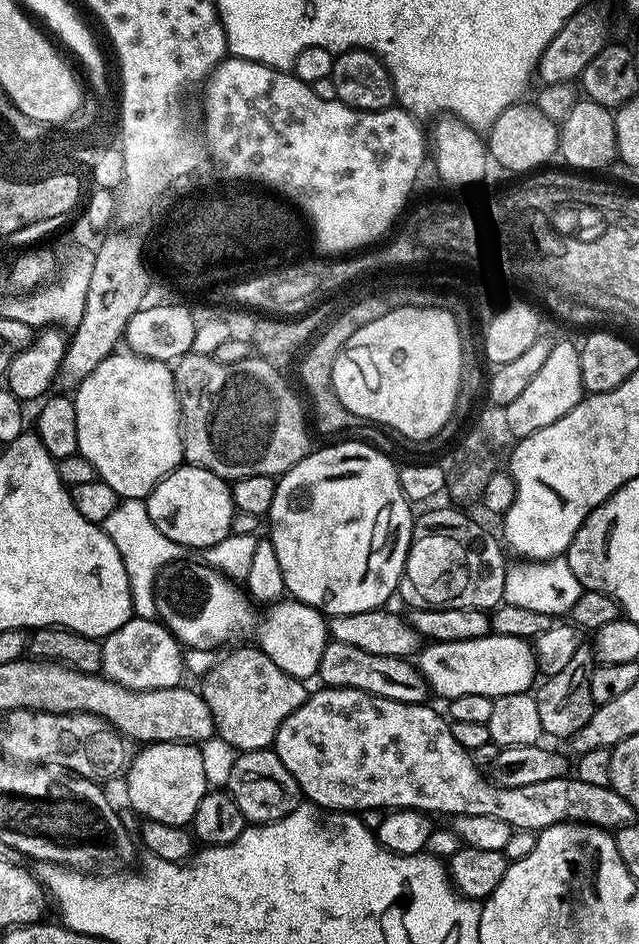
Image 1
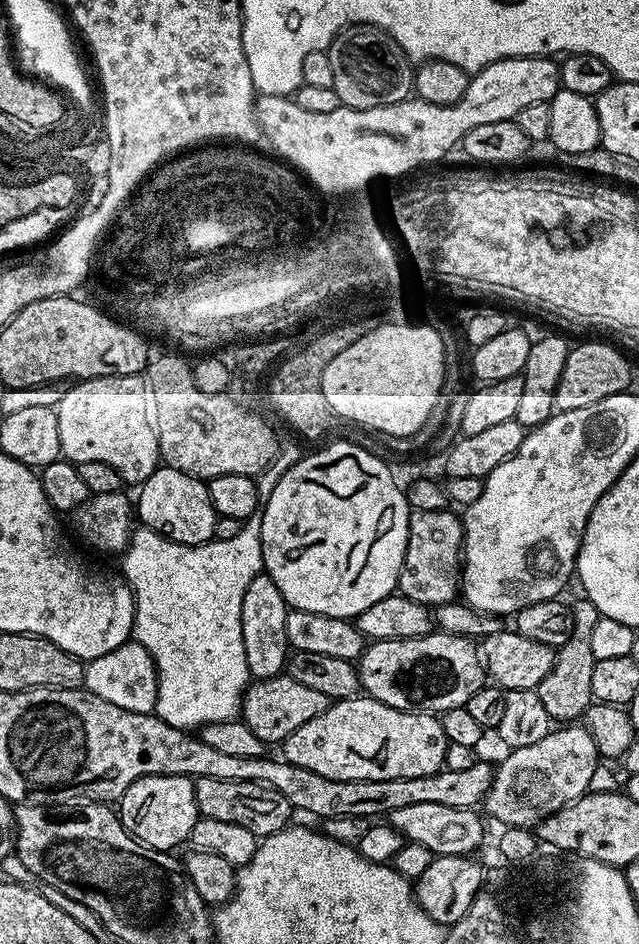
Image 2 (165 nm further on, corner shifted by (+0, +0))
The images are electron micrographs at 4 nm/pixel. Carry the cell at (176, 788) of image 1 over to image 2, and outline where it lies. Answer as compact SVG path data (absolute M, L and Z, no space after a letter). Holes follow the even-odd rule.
M143 776L119 798L118 815L122 826L140 843L159 852L171 853L187 841L196 825L196 785L189 776Z

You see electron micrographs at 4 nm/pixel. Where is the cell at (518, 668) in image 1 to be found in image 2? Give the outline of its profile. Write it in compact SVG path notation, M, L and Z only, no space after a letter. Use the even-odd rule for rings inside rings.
M439 630L412 640L377 640L369 643L358 661L358 671L360 687L367 695L403 712L443 714L455 708L463 708L468 699L486 684L486 669L477 645L465 636L455 636Z

